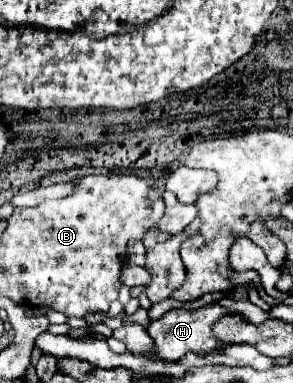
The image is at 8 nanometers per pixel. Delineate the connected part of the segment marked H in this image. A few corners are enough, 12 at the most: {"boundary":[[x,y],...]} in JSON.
{"boundary":[[218,304],[168,310],[152,322],[156,352],[178,360],[212,352],[212,324],[228,310]]}

